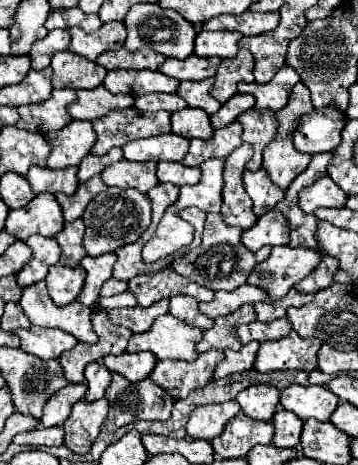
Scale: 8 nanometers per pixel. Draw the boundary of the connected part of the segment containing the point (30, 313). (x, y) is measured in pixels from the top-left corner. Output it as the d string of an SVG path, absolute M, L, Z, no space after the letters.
M44 280L36 282L34 286L28 286L22 292L20 306L24 308L24 314L30 318L34 326L60 328L78 338L80 342L90 342L90 344L96 342L98 338L90 322L92 310L80 306L80 302L72 302L68 306L56 306L48 296Z

